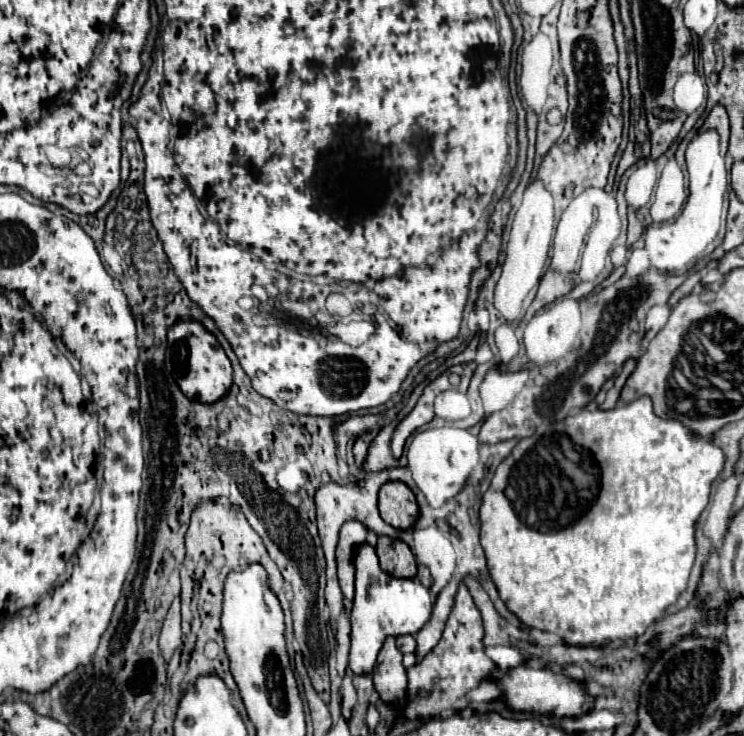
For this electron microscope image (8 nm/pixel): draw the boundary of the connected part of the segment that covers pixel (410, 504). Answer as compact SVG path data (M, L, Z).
M389 482L379 490L379 512L393 528L407 530L417 522L419 506L407 484Z

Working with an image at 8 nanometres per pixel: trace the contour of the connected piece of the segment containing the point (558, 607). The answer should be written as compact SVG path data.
M641 396L629 404L619 404L613 410L581 410L555 424L555 434L529 436L517 442L511 454L501 460L491 480L489 490L483 494L479 508L481 522L481 546L487 556L487 568L497 592L509 612L513 612L523 624L539 628L543 632L559 634L569 646L601 646L607 640L639 638L645 630L665 614L679 594L687 588L687 578L695 562L695 522L709 502L711 482L723 470L723 452L707 438L695 438L681 422L663 420L655 416L649 396Z

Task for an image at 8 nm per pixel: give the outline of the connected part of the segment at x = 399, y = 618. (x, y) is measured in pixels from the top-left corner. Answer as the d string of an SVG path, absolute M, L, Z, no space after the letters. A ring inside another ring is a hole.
M363 544L355 558L355 602L351 610L351 633L348 666L355 674L369 674L375 666L377 654L387 636L401 636L401 634L415 634L419 632L425 622L431 618L433 602L429 590L411 580L395 580L385 574L375 558L375 548Z

